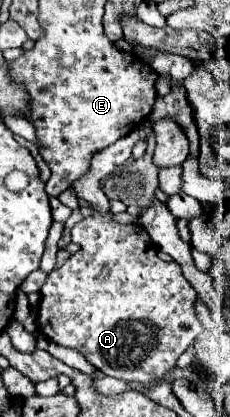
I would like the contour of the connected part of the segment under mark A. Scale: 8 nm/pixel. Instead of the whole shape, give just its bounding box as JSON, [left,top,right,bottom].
[37,124,203,384]

